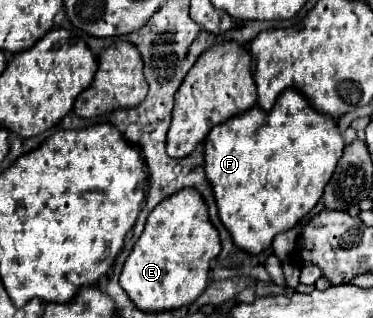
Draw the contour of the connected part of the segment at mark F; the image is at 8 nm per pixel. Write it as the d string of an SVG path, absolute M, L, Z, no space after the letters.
M293 88L279 96L271 112L263 112L255 106L223 124L217 124L207 134L203 146L205 178L213 188L219 218L229 230L235 246L249 254L261 254L271 246L273 236L291 230L307 212L311 212L311 208L323 196L323 188L327 186L343 148L345 142L337 122L331 116L323 116L311 108L307 98L303 98L299 92L293 92Z

